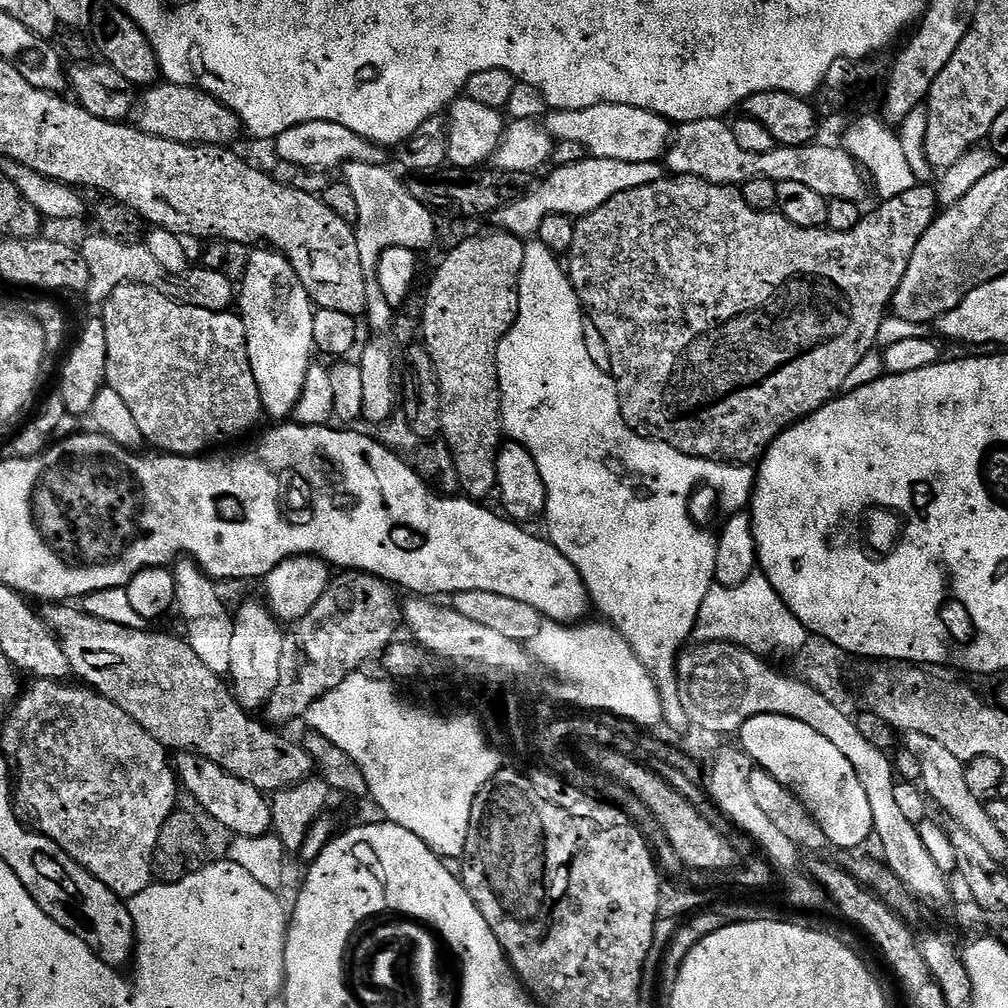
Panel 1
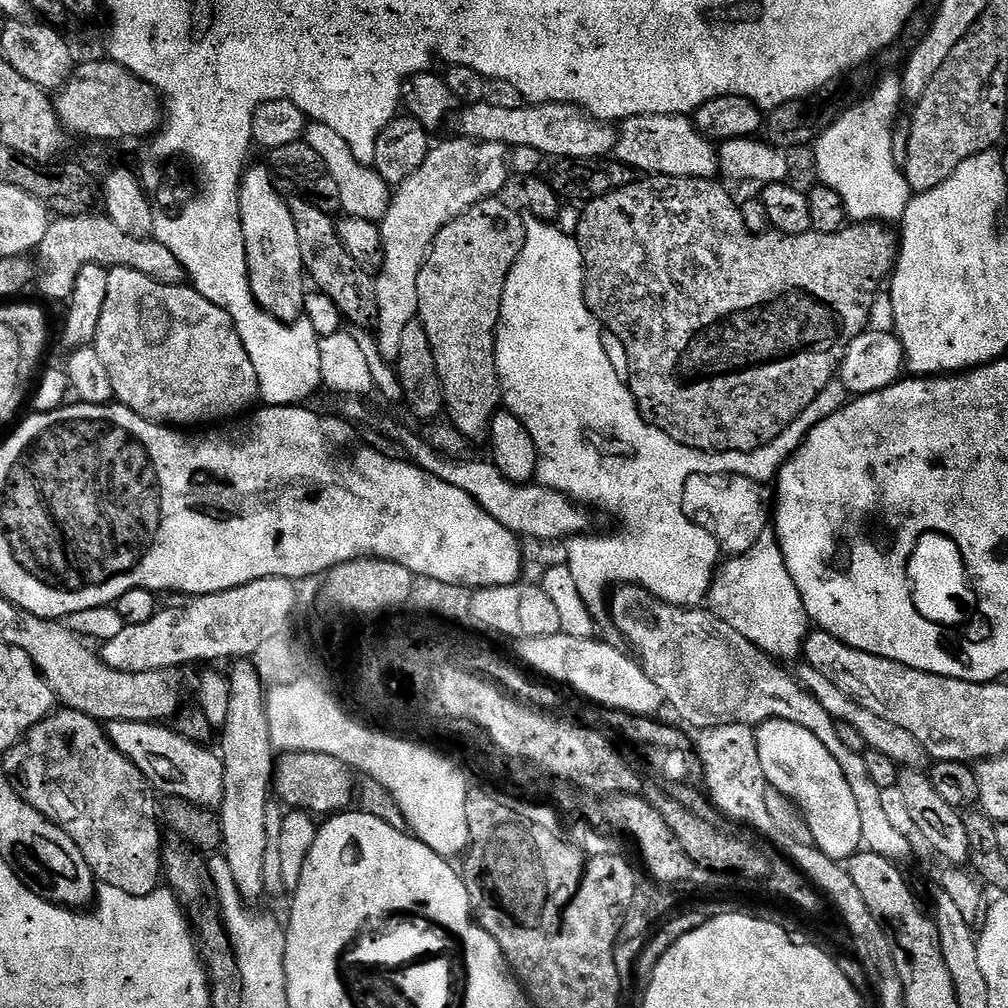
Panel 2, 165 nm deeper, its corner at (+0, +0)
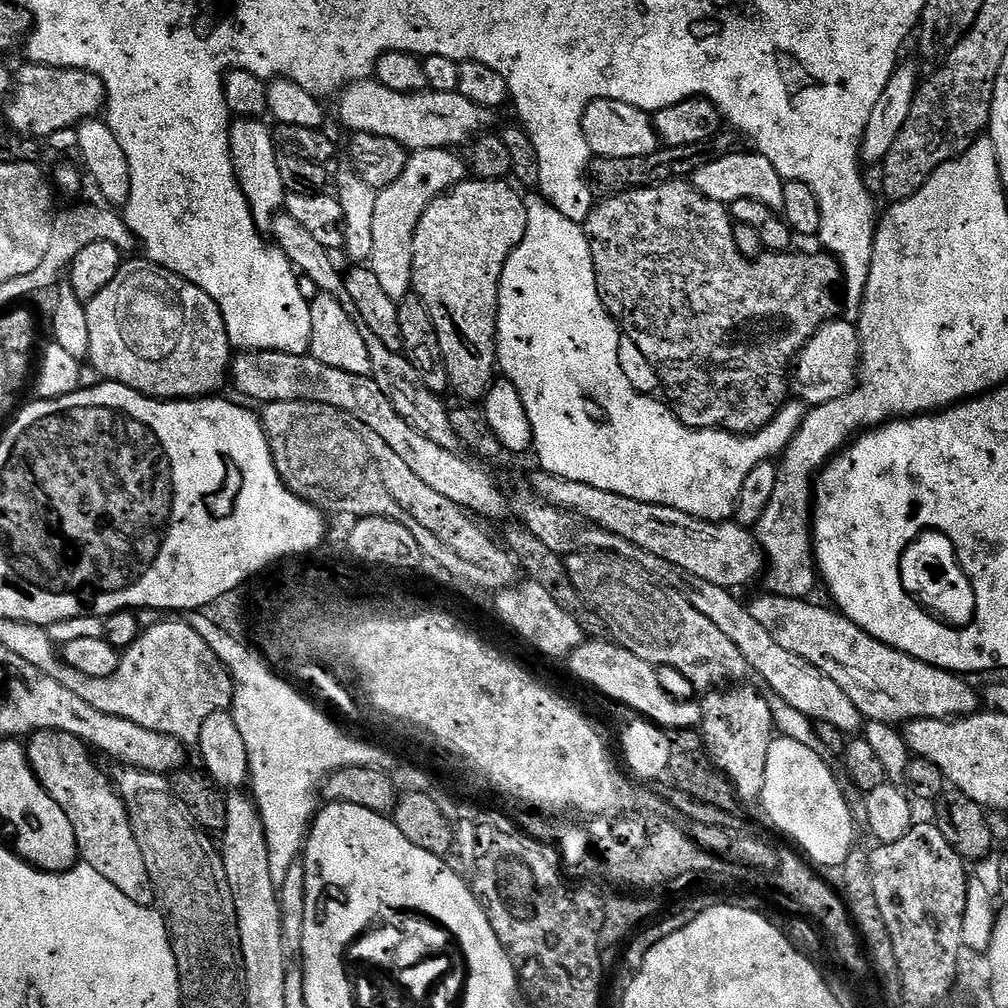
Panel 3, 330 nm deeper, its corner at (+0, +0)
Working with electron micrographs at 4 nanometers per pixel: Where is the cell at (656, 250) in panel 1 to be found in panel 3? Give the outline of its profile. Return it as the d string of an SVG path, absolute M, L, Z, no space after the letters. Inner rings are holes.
M677 178L666 182L662 186L654 186L653 188L639 188L638 190L630 190L626 194L618 194L617 196L609 196L601 199L599 203L592 209L592 213L588 216L587 220L582 225L584 233L588 236L588 245L590 246L590 254L592 255L592 261L594 262L594 270L596 271L596 285L600 291L600 297L602 298L602 306L612 316L612 319L620 325L623 335L629 336L638 349L642 350L642 354L649 359L650 366L657 371L658 378L660 379L660 387L663 394L668 395L666 397L667 403L670 405L676 417L686 426L691 428L719 428L723 431L733 434L747 434L750 432L757 432L762 430L762 426L766 426L780 413L781 408L788 403L790 399L790 369L793 367L794 361L800 355L800 352L807 343L814 338L816 332L828 321L837 319L838 313L842 308L841 292L842 285L844 283L844 272L840 269L840 263L836 261L835 256L827 254L819 254L820 256L811 256L808 252L796 252L797 250L789 250L786 252L774 252L771 254L765 254L759 256L758 259L751 261L745 258L738 250L738 246L734 246L734 221L732 214L727 204L719 204L714 202L710 198L706 198L696 189L687 179Z

